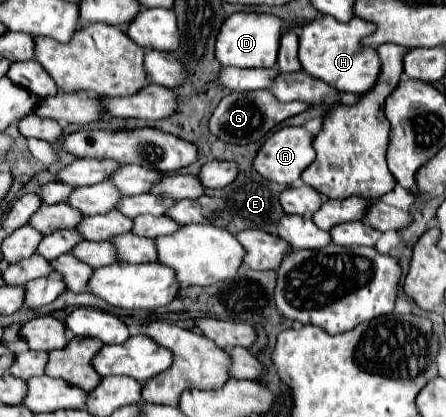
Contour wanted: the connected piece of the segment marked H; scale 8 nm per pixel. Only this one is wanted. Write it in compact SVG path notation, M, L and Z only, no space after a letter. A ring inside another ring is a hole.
M325 16L319 22L307 22L299 34L299 60L303 70L339 92L369 92L381 74L381 58L373 46L363 46L361 40L371 36L375 28L377 26L373 22L365 22L361 18L353 18L347 24L337 22L331 16Z

